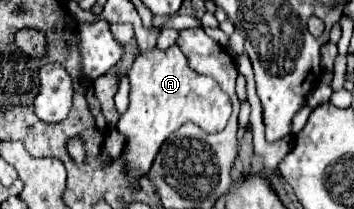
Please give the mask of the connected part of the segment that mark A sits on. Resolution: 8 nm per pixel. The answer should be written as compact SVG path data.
M176 44L168 50L154 48L150 52L138 54L128 72L128 80L130 106L126 114L120 116L116 128L128 138L126 152L122 154L122 158L128 162L132 178L148 174L150 164L158 154L162 142L182 124L192 120L206 132L220 132L230 118L232 104L226 92L214 78L190 70L186 56Z

